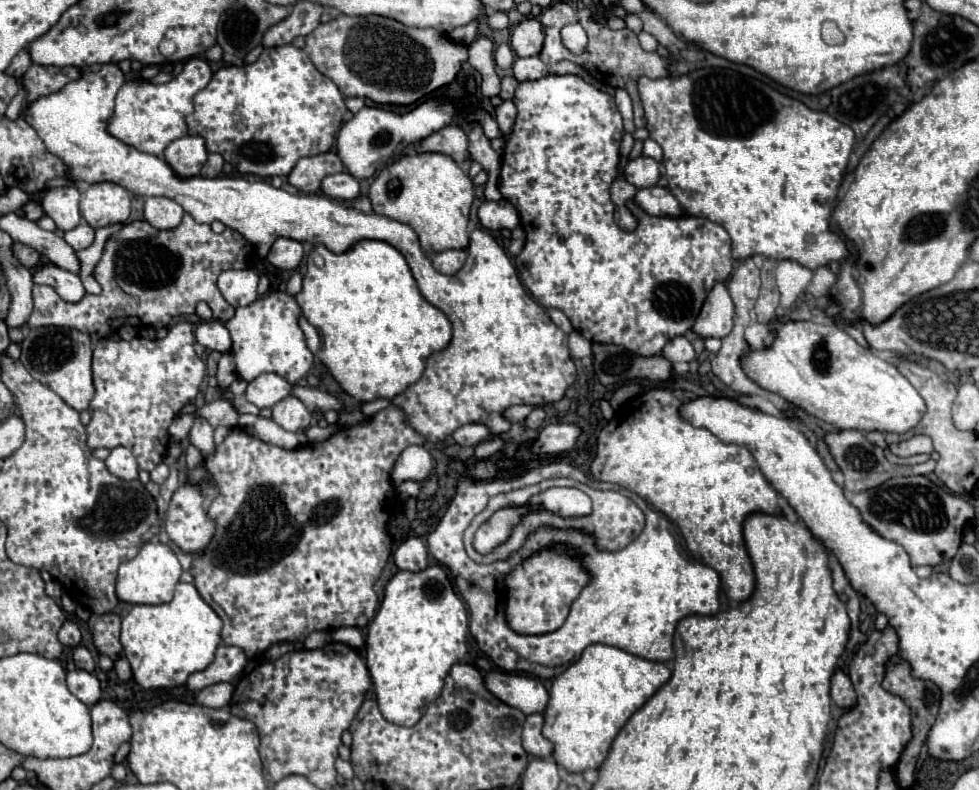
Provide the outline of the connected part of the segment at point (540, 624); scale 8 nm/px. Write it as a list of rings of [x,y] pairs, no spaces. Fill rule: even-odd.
[[[564,547],[556,549],[542,549],[540,553],[526,559],[522,565],[518,565],[508,577],[508,601],[506,615],[508,625],[522,635],[542,635],[556,631],[566,621],[566,615],[570,611],[570,603],[580,595],[582,587],[590,581],[588,573],[582,569],[578,559],[572,559],[566,555]]]

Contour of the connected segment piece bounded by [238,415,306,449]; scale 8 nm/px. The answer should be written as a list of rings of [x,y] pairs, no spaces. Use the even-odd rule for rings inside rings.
[[[242,415],[238,427],[242,431],[246,431],[246,433],[250,433],[250,435],[254,435],[266,443],[278,445],[282,449],[296,449],[298,445],[306,443],[306,435],[302,431],[290,433],[290,431],[278,427],[272,419],[266,419],[260,415]]]

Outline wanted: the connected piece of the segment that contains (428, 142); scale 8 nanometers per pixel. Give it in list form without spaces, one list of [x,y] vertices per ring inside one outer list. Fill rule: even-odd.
[[[448,125],[430,137],[422,141],[422,151],[432,151],[432,153],[442,153],[452,157],[456,163],[466,161],[468,155],[468,137],[464,135],[462,127],[458,125]]]

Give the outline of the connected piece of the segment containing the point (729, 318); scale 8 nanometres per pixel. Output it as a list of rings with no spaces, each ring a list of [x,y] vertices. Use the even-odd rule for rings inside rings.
[[[716,283],[706,297],[700,315],[694,323],[694,331],[702,337],[716,337],[722,339],[732,331],[734,321],[734,303],[730,299],[730,293],[724,283]]]

